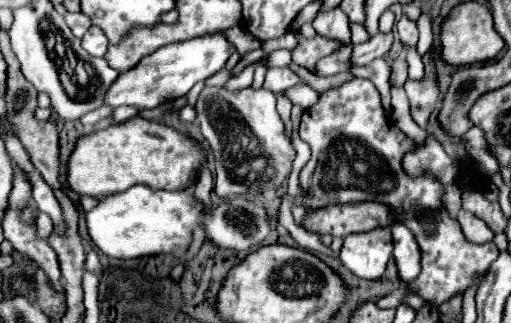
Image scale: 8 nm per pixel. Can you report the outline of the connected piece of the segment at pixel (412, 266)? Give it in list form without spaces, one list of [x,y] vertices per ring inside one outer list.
[[[398,220],[390,224],[390,232],[392,232],[392,242],[394,242],[394,260],[396,260],[400,278],[402,282],[410,282],[420,272],[418,244],[414,244],[414,236],[410,236],[408,228]]]

